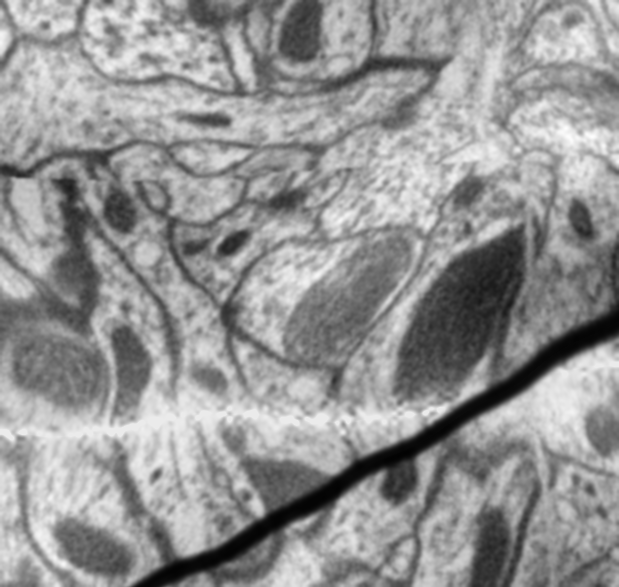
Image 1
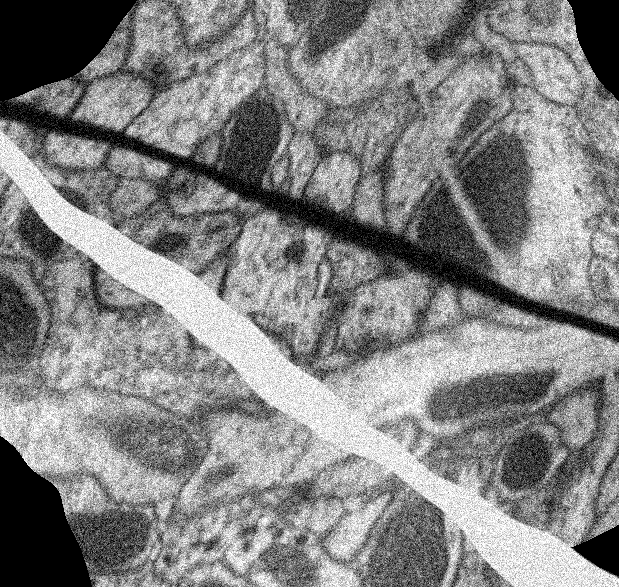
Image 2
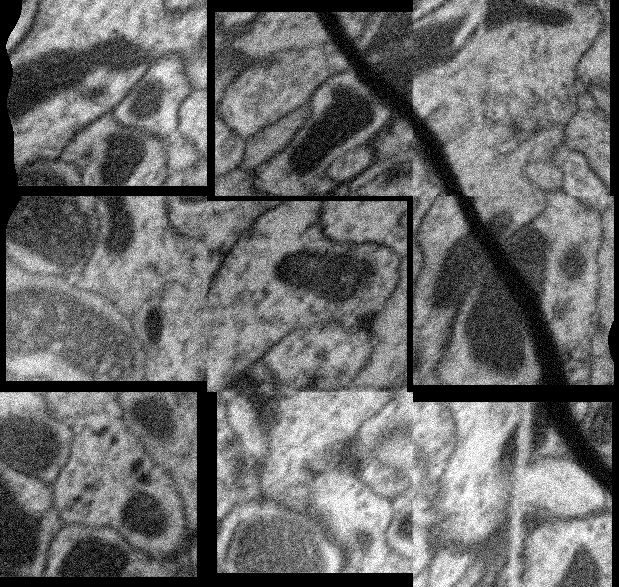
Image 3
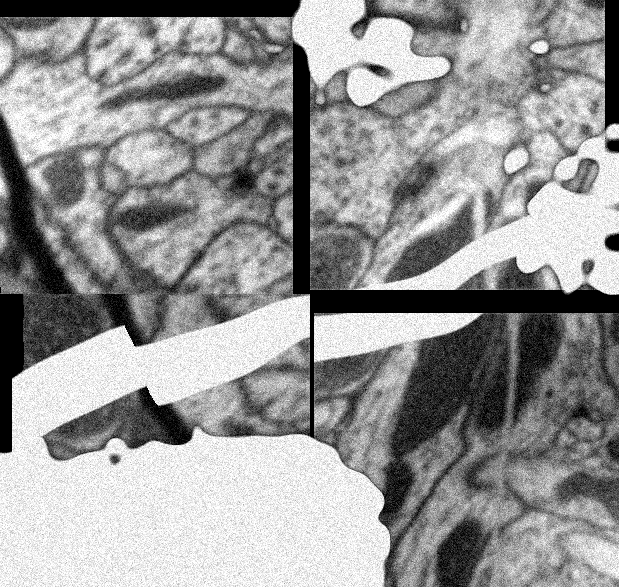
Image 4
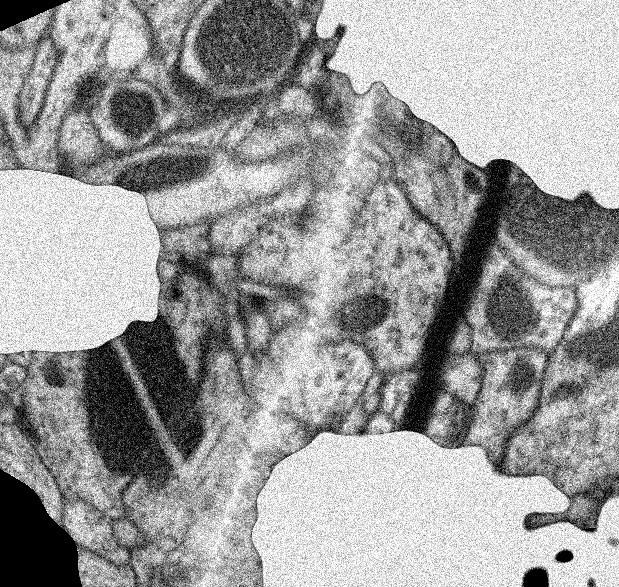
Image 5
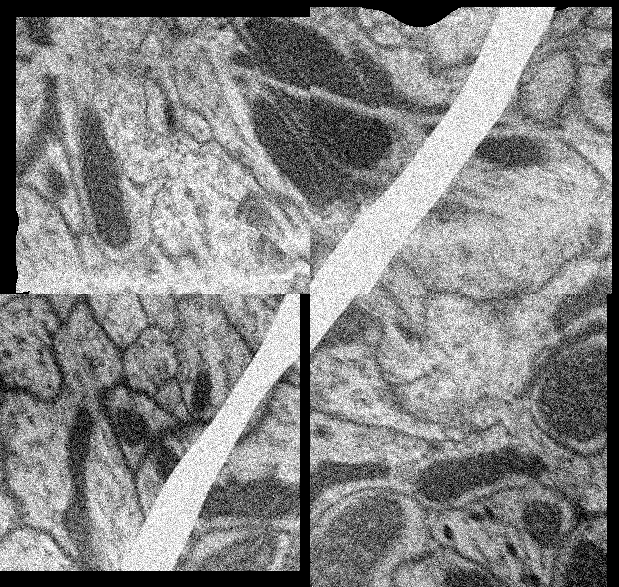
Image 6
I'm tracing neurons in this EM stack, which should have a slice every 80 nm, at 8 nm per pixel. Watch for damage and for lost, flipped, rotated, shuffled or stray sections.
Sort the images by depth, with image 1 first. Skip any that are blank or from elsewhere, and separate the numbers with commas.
1, 4, 6, 3, 5, 2

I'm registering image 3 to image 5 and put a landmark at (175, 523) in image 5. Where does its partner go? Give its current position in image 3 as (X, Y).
(506, 171)

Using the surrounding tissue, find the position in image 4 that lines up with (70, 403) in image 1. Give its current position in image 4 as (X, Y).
(62, 432)

